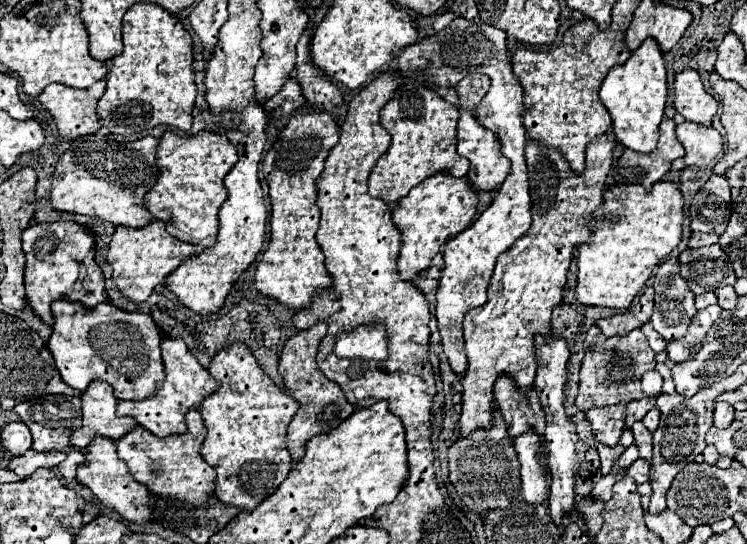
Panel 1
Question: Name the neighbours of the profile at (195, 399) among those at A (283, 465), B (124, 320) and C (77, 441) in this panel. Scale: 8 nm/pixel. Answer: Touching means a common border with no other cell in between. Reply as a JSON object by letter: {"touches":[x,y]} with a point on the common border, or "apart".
{"A":{"touches":[215,391]},"B":{"touches":[163,381]},"C":{"touches":[125,416]}}

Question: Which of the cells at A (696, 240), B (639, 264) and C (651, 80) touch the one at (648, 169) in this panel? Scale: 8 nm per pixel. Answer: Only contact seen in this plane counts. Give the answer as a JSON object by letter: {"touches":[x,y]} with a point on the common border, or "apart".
{"A":"apart","B":{"touches":[640,183]},"C":{"touches":[656,142]}}

